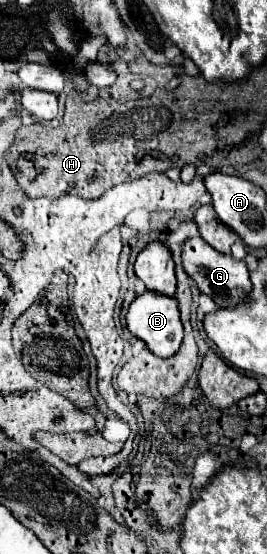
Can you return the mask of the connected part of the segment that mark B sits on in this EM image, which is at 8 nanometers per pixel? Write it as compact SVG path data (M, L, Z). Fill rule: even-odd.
M145 292L143 296L137 296L127 312L127 328L129 332L143 340L145 346L159 358L169 358L171 354L177 354L181 340L183 340L183 324L179 320L179 308L177 300L169 296L161 296L157 292Z

